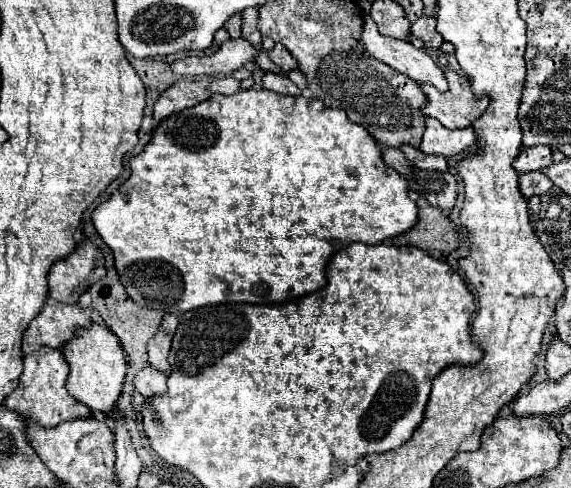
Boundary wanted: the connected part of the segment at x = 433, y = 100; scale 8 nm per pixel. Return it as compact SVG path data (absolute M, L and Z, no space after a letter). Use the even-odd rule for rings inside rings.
M446 70L446 80L450 88L446 92L436 90L430 84L420 84L426 94L426 104L422 106L424 116L434 116L446 128L466 128L478 120L488 108L488 98L476 98L470 92L466 76Z

